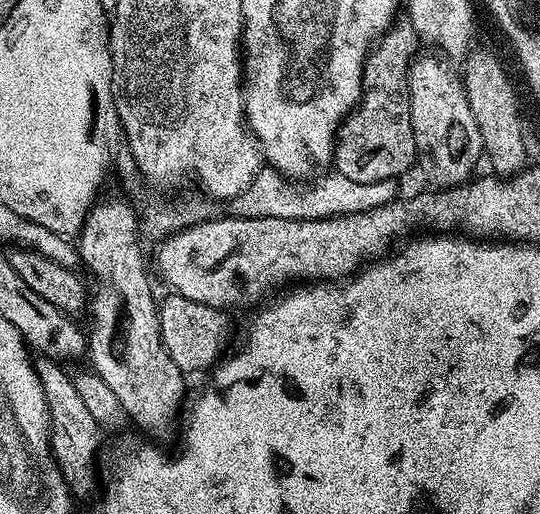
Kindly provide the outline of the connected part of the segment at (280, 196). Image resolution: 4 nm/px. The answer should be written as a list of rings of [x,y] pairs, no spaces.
[[[272,168],[262,169],[248,189],[232,199],[232,213],[239,218],[263,218],[266,216],[292,216],[295,218],[338,218],[344,214],[367,212],[398,197],[398,183],[394,179],[375,180],[371,184],[359,184],[336,172],[325,172],[308,183],[309,190],[300,190],[300,185],[286,180]]]

